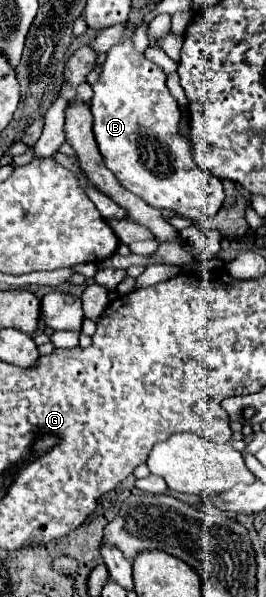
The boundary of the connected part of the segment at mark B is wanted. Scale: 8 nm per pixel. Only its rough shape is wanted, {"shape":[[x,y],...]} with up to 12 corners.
{"shape":[[129,38],[93,84],[99,152],[147,204],[203,224],[221,180],[193,162],[159,66]]}

